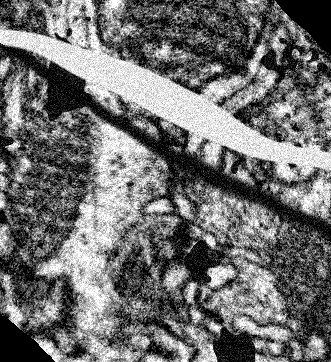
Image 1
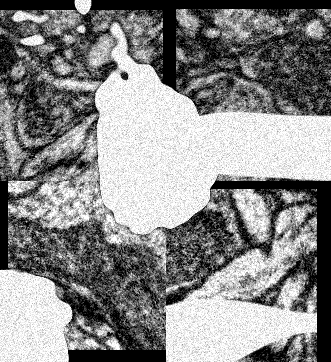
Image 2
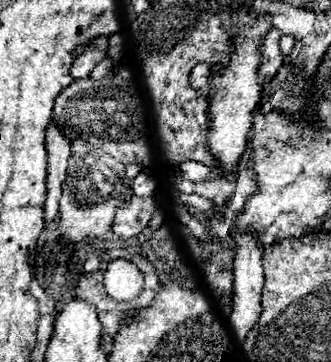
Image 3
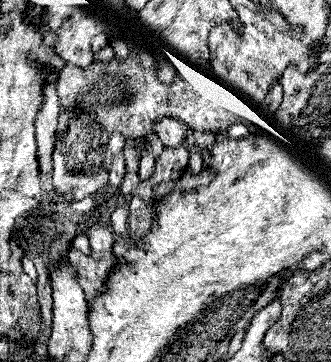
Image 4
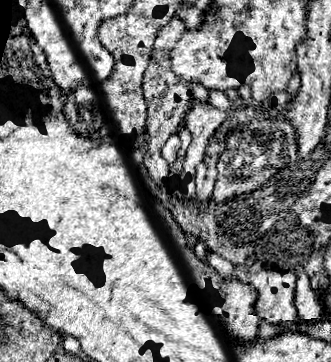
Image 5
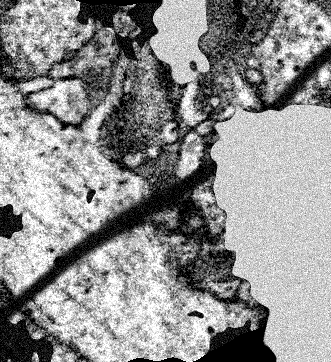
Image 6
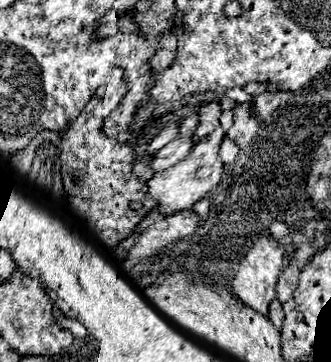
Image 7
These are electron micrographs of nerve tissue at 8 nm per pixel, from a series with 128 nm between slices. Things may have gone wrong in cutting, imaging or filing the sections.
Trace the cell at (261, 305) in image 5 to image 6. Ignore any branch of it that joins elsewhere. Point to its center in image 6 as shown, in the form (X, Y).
(68, 100)

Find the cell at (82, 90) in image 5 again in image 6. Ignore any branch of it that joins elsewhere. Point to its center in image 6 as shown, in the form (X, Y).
(222, 263)

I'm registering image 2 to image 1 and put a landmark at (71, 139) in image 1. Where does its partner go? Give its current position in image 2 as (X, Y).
(84, 247)

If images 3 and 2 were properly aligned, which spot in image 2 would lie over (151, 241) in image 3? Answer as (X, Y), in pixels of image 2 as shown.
(63, 41)

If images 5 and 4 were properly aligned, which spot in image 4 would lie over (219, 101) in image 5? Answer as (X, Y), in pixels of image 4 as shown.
(120, 71)

